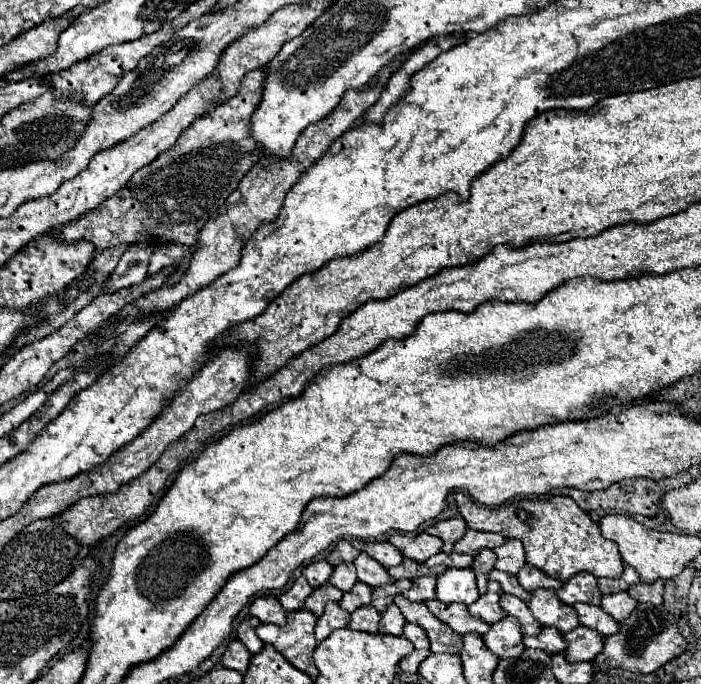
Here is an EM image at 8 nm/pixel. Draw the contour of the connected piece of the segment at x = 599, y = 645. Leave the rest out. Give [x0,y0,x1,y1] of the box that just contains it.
[565,625,603,663]

